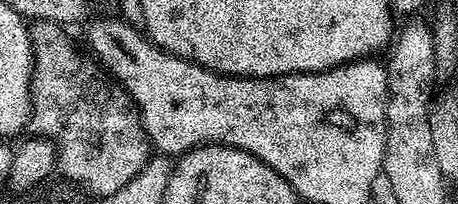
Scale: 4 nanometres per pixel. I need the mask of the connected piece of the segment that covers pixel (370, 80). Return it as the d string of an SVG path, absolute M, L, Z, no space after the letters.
M109 18L94 19L94 24L89 28L89 44L94 52L92 55L135 105L150 145L169 158L180 157L202 146L238 148L250 152L281 176L289 170L293 172L297 162L295 154L291 152L291 122L295 122L295 118L305 118L307 112L317 112L313 104L325 106L325 102L333 98L353 100L357 96L357 114L373 112L371 120L375 122L379 114L386 114L386 108L391 103L389 76L377 58L358 58L339 68L294 72L292 76L226 76L220 71L204 68L202 64L194 64L184 56L166 52L164 47L154 44L144 31L136 32L131 25L121 20L105 19Z

